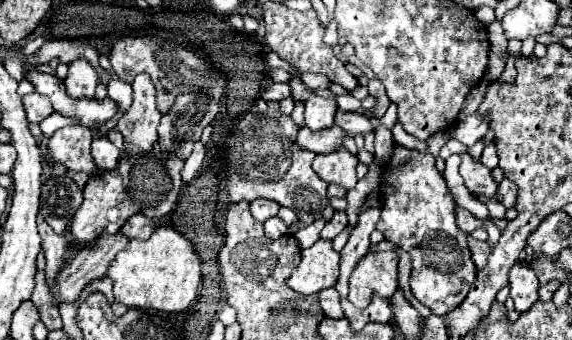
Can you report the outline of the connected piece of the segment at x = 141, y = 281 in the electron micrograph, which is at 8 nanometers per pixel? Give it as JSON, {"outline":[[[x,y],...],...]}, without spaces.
{"outline":[[[157,227],[147,241],[129,241],[127,249],[117,253],[115,261],[111,261],[107,277],[113,281],[115,301],[129,309],[181,313],[199,295],[201,259],[181,233],[171,227]]]}

